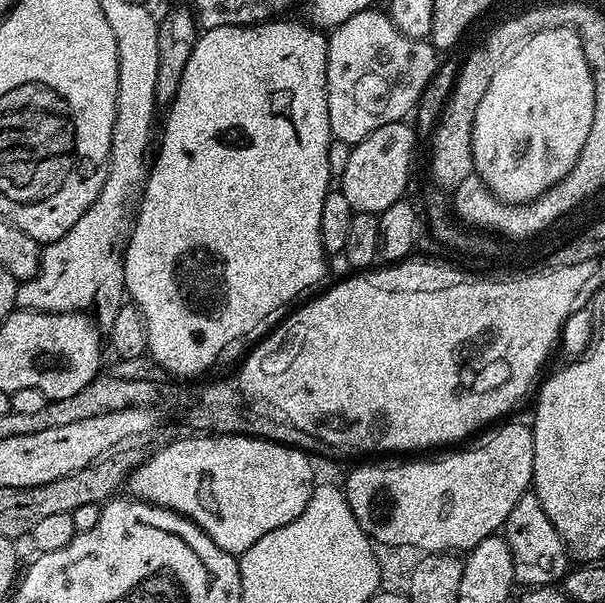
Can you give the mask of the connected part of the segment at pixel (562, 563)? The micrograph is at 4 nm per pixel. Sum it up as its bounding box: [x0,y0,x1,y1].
[502,492,569,587]

